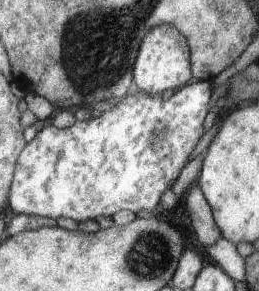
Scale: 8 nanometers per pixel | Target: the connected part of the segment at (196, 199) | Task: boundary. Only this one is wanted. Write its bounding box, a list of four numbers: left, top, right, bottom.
[185,182,222,246]

